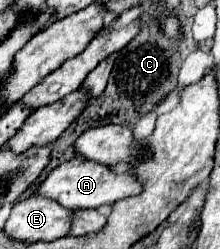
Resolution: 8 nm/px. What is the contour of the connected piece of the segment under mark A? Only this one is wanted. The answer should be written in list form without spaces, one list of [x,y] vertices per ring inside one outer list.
[[[72,158],[60,166],[56,166],[44,182],[38,184],[36,194],[44,196],[44,198],[52,198],[54,202],[60,202],[60,206],[76,210],[76,208],[98,208],[102,204],[112,204],[120,198],[128,198],[138,194],[140,182],[130,174],[114,174],[108,170],[108,166],[98,164],[98,162],[90,162],[84,158]]]

